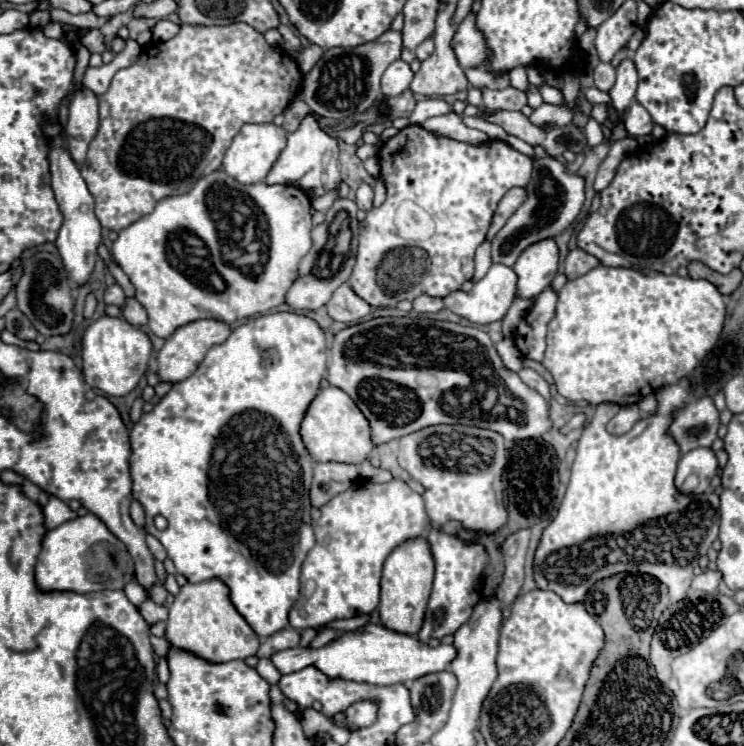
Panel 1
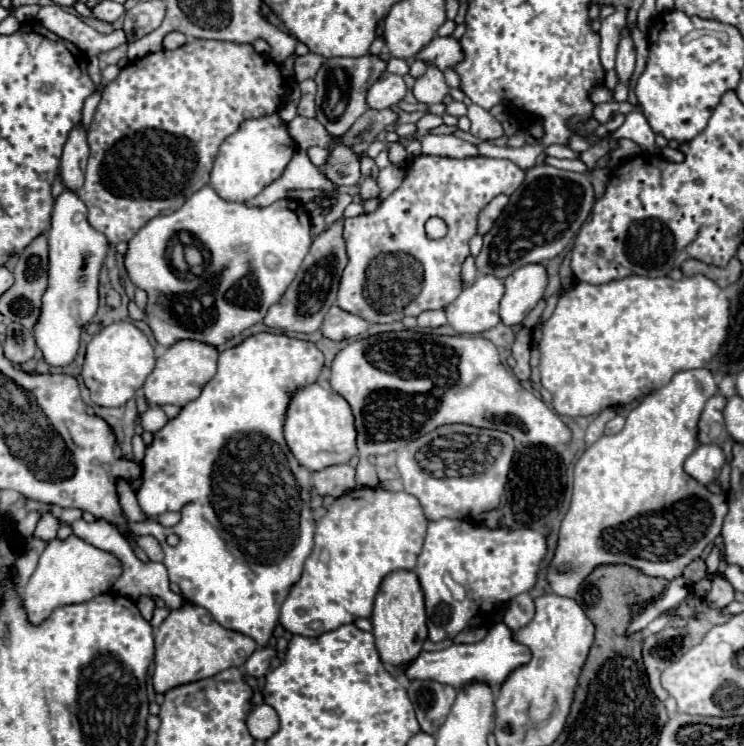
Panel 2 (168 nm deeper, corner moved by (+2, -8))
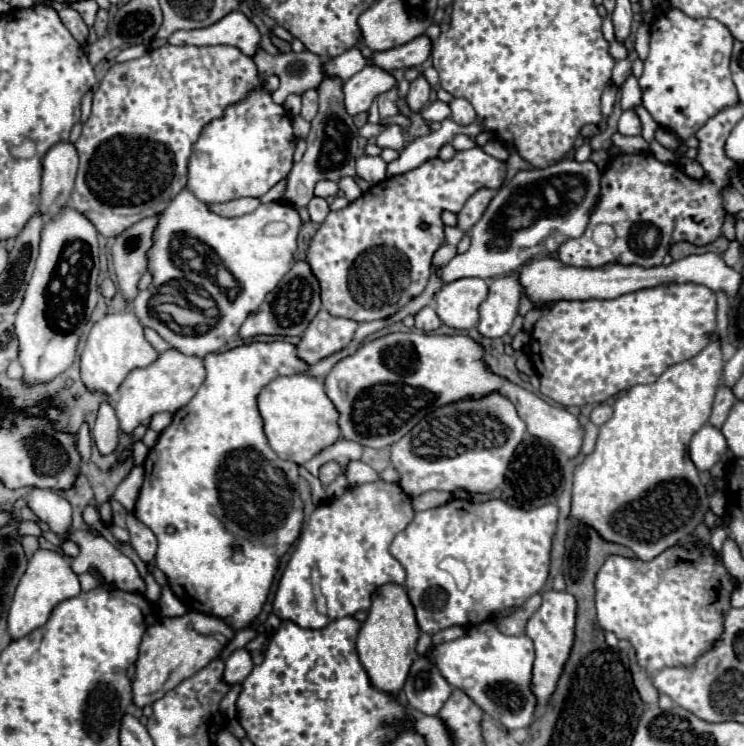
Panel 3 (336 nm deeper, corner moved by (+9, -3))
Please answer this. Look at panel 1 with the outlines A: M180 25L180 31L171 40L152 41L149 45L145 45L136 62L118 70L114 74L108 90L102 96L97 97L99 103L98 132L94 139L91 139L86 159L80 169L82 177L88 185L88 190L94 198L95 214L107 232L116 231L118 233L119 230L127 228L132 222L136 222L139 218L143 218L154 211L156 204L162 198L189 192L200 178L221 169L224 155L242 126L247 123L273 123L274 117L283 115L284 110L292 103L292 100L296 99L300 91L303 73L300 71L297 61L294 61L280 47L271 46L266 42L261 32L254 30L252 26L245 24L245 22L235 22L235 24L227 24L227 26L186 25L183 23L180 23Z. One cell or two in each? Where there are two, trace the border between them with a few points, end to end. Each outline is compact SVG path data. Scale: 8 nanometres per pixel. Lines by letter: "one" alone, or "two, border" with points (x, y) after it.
A: one

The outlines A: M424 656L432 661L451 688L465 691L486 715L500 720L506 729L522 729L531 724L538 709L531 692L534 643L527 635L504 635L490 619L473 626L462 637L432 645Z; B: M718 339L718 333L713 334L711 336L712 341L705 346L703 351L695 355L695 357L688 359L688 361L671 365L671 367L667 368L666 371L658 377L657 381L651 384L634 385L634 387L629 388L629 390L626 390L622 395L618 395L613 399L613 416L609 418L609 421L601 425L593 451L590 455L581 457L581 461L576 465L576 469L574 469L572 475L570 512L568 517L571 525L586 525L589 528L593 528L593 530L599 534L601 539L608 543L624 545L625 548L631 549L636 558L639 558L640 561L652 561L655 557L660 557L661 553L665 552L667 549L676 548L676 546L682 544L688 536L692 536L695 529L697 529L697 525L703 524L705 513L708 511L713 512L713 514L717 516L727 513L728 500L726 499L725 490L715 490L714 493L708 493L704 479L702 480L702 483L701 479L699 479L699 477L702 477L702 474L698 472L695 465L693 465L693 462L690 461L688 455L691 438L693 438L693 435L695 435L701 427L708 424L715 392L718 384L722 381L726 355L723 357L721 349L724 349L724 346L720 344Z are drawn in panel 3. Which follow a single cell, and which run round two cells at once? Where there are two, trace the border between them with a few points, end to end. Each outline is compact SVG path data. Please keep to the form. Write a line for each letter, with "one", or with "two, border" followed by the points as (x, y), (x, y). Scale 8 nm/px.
A: one
B: one

